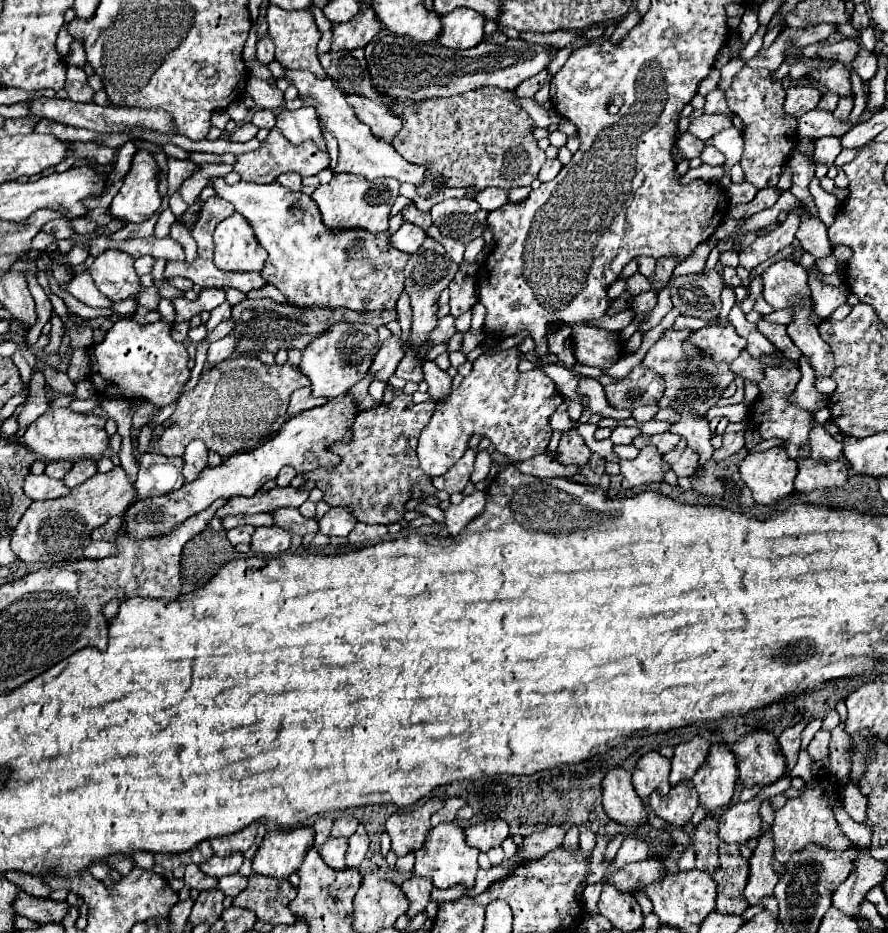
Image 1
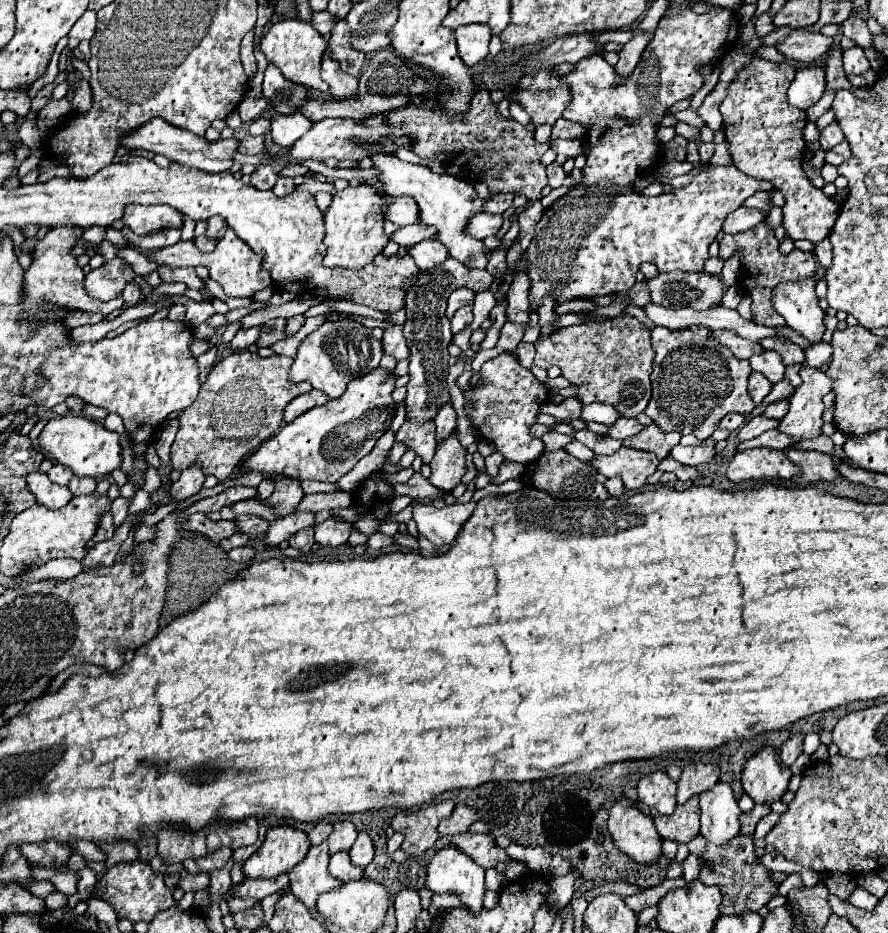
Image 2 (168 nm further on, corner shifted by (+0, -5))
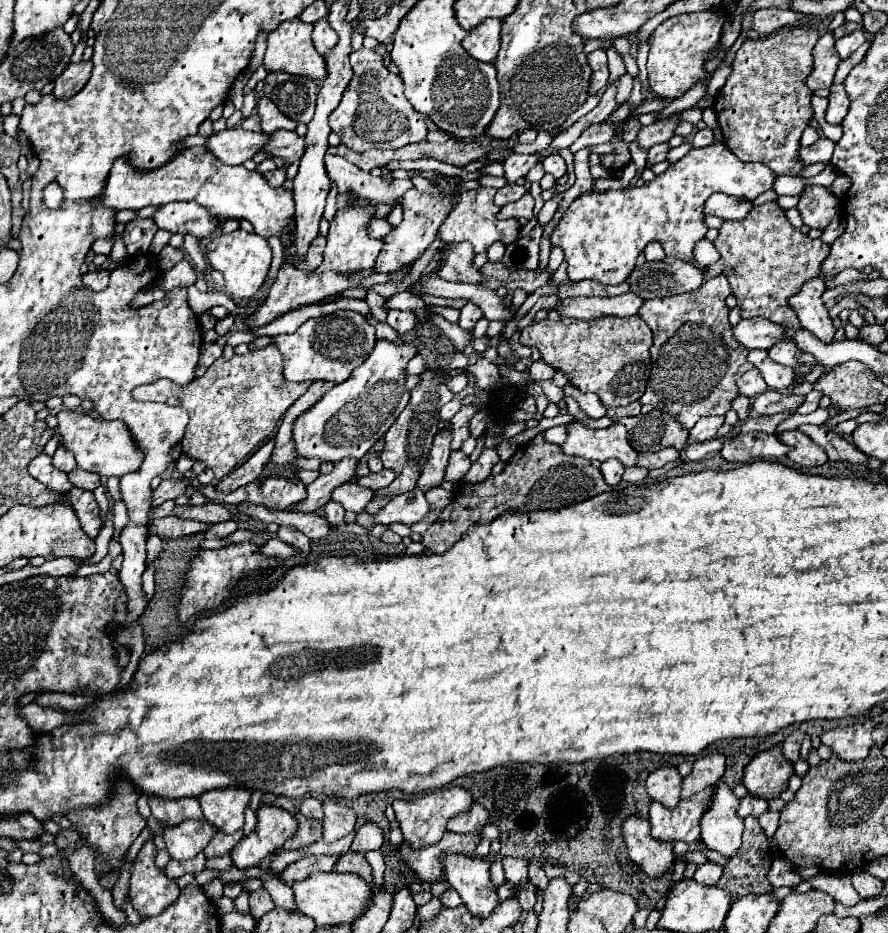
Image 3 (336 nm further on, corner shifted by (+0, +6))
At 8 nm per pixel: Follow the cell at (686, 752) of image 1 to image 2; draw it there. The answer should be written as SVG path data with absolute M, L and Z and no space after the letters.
M690 764L682 770L678 780L678 804L684 804L690 796L702 794L712 788L720 778L720 768L712 764Z

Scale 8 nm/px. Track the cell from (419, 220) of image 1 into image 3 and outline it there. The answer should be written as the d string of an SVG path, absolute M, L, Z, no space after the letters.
M326 155L324 157L326 171L330 181L338 185L338 193L356 193L360 197L368 197L372 201L386 201L386 205L394 205L406 191L412 189L410 181L372 177L368 171L358 169L356 165L348 163L344 157Z

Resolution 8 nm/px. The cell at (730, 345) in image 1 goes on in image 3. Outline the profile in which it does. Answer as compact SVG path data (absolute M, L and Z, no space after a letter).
M762 317L742 319L738 325L732 327L732 333L734 339L746 349L770 349L774 343L788 339L780 325Z

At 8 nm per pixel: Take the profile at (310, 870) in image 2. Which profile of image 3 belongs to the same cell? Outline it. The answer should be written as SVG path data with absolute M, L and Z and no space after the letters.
M300 813L296 815L296 819L298 819L298 831L292 839L288 839L284 843L282 849L286 849L286 851L300 851L300 849L304 849L304 847L322 839L322 821L308 819Z

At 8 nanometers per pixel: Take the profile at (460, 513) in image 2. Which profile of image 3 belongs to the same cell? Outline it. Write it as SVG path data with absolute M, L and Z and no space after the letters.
M412 489L412 491L406 491L402 495L394 497L384 509L380 509L376 515L376 523L390 525L394 521L400 521L400 523L412 527L428 515L430 515L430 503L428 503L426 495L420 489Z

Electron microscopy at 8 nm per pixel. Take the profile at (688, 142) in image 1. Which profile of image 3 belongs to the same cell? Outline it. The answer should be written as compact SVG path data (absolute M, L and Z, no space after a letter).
M658 143L658 145L650 147L650 151L648 151L648 163L654 165L654 163L664 161L666 155L668 155L668 151L670 151L670 145L668 143Z

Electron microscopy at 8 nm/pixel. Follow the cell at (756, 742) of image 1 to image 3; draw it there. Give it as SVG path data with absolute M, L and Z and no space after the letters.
M772 749L758 753L744 769L742 785L750 795L772 799L788 789L788 779L792 777L792 763Z

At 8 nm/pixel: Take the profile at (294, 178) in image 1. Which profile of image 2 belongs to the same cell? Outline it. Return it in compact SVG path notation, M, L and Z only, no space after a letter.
M278 178L278 182L276 182L276 186L272 188L272 192L274 192L276 196L286 196L286 194L294 192L294 188L296 188L294 178Z

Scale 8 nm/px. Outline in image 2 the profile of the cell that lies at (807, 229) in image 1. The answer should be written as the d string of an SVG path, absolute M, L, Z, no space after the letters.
M754 56L750 64L736 74L720 104L724 120L722 130L736 168L748 176L770 180L774 188L786 196L786 204L782 208L782 226L786 234L792 240L810 240L818 244L830 234L840 214L840 204L828 198L822 190L814 188L802 170L802 158L806 152L802 130L808 120L804 110L790 106L786 100L786 88L794 80L796 70L796 64L788 60L776 64Z

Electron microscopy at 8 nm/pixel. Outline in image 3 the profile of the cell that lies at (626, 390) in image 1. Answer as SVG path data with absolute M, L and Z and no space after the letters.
M606 315L594 320L578 320L563 318L560 321L534 321L520 333L520 343L526 347L536 347L542 359L566 373L568 381L576 385L584 393L596 393L606 407L624 407L632 401L638 401L646 389L646 381L650 377L650 347L652 333L650 327L638 317L614 317Z

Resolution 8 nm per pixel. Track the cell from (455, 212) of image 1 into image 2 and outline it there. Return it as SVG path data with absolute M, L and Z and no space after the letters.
M482 212L482 214L474 214L470 218L470 224L466 228L466 232L474 238L486 238L490 234L496 234L504 224L504 218L502 216L494 216L494 214L488 214L488 212Z

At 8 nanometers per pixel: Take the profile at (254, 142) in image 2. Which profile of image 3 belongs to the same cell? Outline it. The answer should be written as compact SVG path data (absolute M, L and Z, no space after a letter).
M276 131L272 135L268 135L266 145L262 147L264 153L280 157L284 161L284 167L292 165L294 161L298 161L304 153L304 137L298 137L294 131Z

